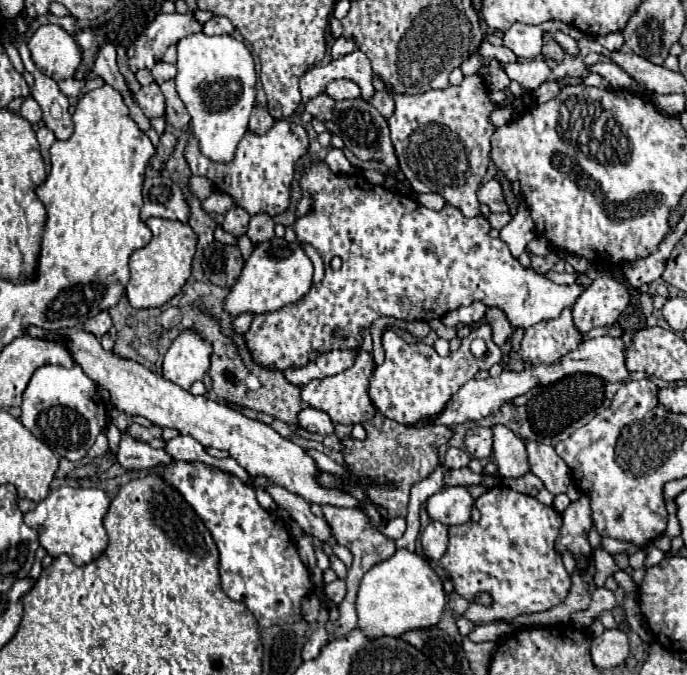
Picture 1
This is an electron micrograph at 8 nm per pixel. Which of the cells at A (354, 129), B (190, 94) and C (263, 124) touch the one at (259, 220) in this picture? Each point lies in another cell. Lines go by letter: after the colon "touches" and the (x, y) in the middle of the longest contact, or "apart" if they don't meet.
A: apart
B: apart
C: apart

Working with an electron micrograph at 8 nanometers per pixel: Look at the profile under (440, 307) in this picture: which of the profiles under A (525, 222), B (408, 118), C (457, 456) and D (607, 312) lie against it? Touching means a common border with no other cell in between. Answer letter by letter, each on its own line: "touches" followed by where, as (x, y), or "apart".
A: touches (508, 248)
B: touches (462, 212)
C: apart
D: touches (579, 295)

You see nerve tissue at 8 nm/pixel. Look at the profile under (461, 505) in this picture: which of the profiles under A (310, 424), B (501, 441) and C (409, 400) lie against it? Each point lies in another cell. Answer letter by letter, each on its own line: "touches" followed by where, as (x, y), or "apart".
A: apart
B: apart
C: apart

